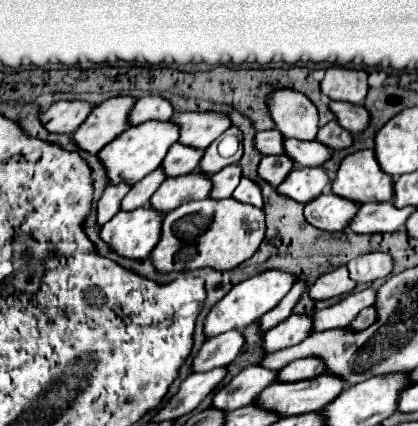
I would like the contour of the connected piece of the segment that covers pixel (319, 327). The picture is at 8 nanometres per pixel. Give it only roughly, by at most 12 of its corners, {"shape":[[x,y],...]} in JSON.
{"shape":[[377,290],[347,294],[313,314],[311,332],[343,328],[375,304]]}

